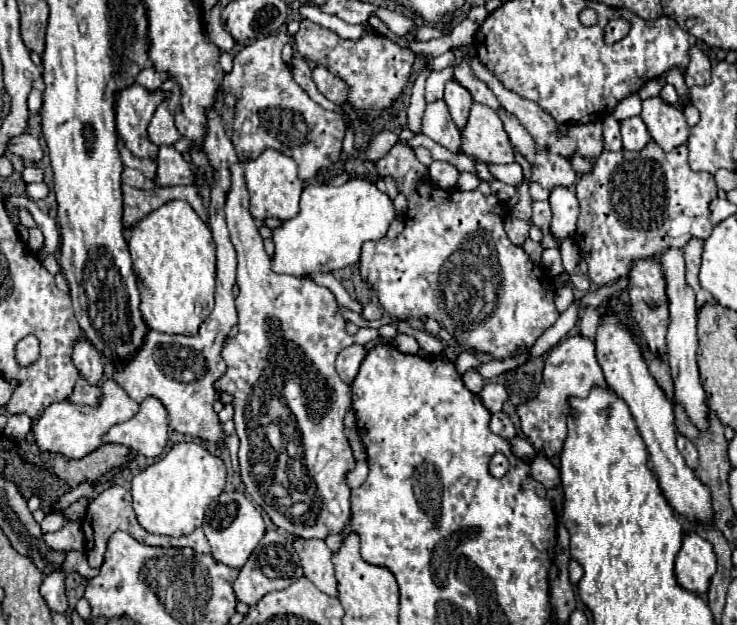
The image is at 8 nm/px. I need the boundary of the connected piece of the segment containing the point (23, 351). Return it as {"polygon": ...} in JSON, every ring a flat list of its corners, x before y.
{"polygon":[[34,336,20,340,16,346,16,358,20,364,32,364,36,360,38,352,40,352,40,348,38,348,38,340]]}

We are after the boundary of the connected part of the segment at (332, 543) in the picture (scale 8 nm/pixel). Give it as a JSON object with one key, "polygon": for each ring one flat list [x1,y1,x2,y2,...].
{"polygon":[[349,521,341,533,330,534,326,537,325,542,333,553,338,550,343,538,345,538,351,532,350,524,351,522]]}

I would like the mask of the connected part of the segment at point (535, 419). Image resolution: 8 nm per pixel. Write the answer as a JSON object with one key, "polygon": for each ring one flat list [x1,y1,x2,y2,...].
{"polygon":[[574,334,548,352,546,364,544,364,544,380,540,384,538,396,534,400,518,406,522,432,538,452,544,452,548,458,560,454,560,446,564,444,564,438,566,438,568,398,570,396,586,398,588,392,592,390,592,386,606,386,602,368,596,360,594,340,590,340,582,334]]}

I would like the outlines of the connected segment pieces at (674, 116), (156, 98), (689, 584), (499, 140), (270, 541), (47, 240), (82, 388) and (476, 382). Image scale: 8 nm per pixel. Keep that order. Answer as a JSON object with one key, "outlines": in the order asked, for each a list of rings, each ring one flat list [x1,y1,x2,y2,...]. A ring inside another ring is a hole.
{"outlines":[[[660,96,642,100,640,118,644,120,650,136,664,148,672,150,688,140,688,124,682,110,664,102]],[[132,86,120,92,116,100,116,126,118,136,136,158,156,158,158,146,148,138,148,122,160,102,168,100,170,92,148,90,144,86]],[[696,532,686,534,674,562,676,580,682,588,704,594,716,572,716,554,712,544]],[[472,104,466,126,460,130,462,154,478,158,490,164,510,164,514,162,514,150,508,134,504,132,498,114,484,106]],[[268,530,264,534,264,538,258,542,256,550,250,554,248,562,240,568,240,574,238,578,234,580,232,588,234,588,234,594,240,602,252,606,256,604,264,594,268,592,276,592,276,590,284,590,288,588,296,578,302,576,302,566,300,566,300,558,298,554,294,552,294,546,292,546,292,538,288,538,286,532,280,532,280,530]],[[24,194,24,196,14,196,14,206,10,206,10,208,20,208,20,206,24,206,24,208,34,216,38,228,40,228,42,234,44,234,44,246,36,252,38,260,44,260,48,254,54,254,54,252,56,252,56,246,58,246,58,240,60,240,58,226,56,226,56,222,54,222,48,214,44,214,44,212,36,206,36,202,34,202,32,198,28,198,26,194]],[[78,378,72,394,66,398,68,402,74,402,74,404,88,404,88,406,98,406,100,404,100,398,102,398,102,386,96,384,92,386,86,378]],[[476,368,466,370,466,372,464,372,464,376,462,376,462,380,464,380,466,388,468,388,468,390,472,390,474,394,478,394,478,392,482,390,482,386,484,386,484,378,480,376,480,372,478,372]]]}

